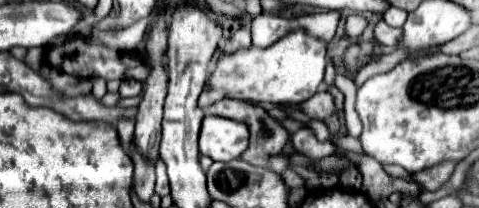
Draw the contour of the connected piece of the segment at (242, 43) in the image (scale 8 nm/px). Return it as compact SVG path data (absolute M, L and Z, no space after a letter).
M240 27L240 29L236 29L236 31L226 39L222 53L224 53L224 55L230 55L230 53L234 53L234 51L238 51L238 49L246 49L246 47L250 47L250 31L244 29L244 27Z

